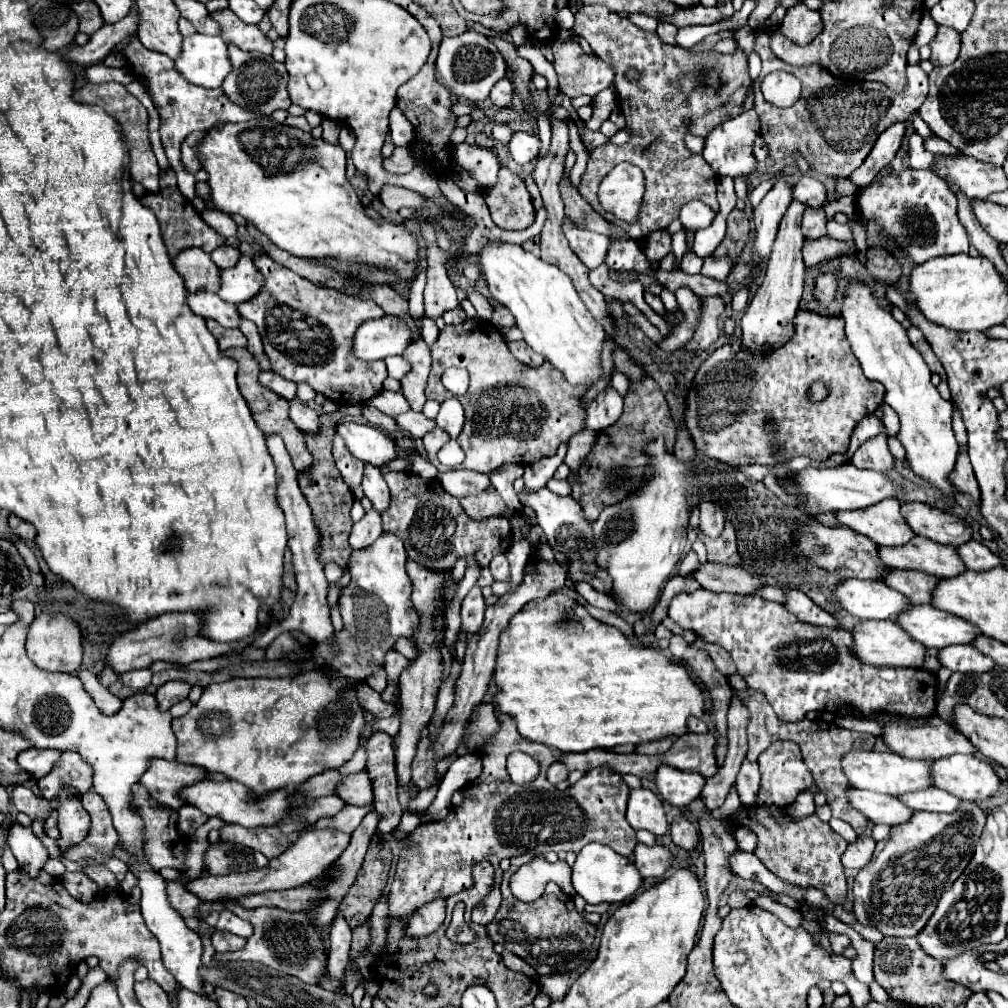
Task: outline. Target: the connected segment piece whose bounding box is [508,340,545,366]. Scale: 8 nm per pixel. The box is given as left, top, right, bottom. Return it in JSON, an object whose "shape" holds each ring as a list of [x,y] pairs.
{"shape":[[[520,340],[520,342],[508,342],[508,348],[514,354],[514,358],[520,360],[522,364],[526,364],[526,366],[540,366],[545,360],[542,358],[542,354],[536,354],[524,340]]]}

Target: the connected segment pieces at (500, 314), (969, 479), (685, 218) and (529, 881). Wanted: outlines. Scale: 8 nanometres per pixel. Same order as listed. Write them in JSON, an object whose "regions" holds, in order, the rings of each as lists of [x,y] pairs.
{"regions":[[[[498,306],[494,308],[494,314],[492,314],[492,320],[490,320],[496,328],[504,328],[504,326],[514,326],[514,316],[510,314],[510,310],[506,310],[504,306]]],[[[960,450],[960,456],[958,456],[958,462],[956,462],[954,474],[950,474],[950,480],[960,492],[968,492],[974,498],[974,502],[980,506],[980,488],[978,488],[978,482],[974,478],[966,450]]],[[[700,200],[688,202],[682,210],[680,210],[680,222],[684,224],[684,228],[688,230],[700,230],[712,224],[716,212],[710,210],[710,206],[706,206]]],[[[534,858],[510,878],[510,890],[518,900],[534,902],[542,896],[548,882],[556,882],[568,896],[576,896],[570,874],[572,868],[564,860],[550,864],[544,858]]]]}

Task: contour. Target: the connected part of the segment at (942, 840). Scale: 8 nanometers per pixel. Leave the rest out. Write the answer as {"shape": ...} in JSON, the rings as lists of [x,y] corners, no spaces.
{"shape":[[[964,802],[954,814],[936,814],[936,812],[914,812],[910,822],[898,824],[890,830],[882,846],[876,846],[872,860],[856,874],[854,878],[854,916],[862,926],[874,926],[884,936],[904,938],[916,936],[936,910],[942,894],[954,884],[954,880],[964,872],[966,864],[974,854],[974,844],[980,840],[982,828],[986,822],[986,812],[976,802]]]}

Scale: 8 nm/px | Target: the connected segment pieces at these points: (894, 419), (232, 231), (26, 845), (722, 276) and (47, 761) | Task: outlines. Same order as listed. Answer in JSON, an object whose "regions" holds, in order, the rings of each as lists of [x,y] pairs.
{"regions":[[[[882,406],[882,410],[884,410],[884,416],[882,416],[882,422],[886,424],[886,428],[888,428],[888,434],[890,436],[896,436],[896,432],[898,432],[898,416],[896,416],[896,412],[890,408],[890,406]]],[[[204,210],[204,212],[202,212],[202,218],[204,218],[204,222],[206,222],[208,226],[212,226],[212,228],[214,228],[218,234],[222,234],[224,238],[232,238],[232,236],[238,234],[236,222],[234,222],[228,214],[224,214],[224,212],[220,212],[220,210]]],[[[16,820],[10,822],[12,828],[8,832],[8,846],[12,848],[20,868],[24,868],[30,876],[38,876],[38,870],[48,860],[48,850],[30,828],[22,828]]],[[[728,254],[718,256],[718,258],[706,258],[702,266],[704,276],[712,276],[716,280],[726,280],[732,268],[732,258]]],[[[30,748],[30,750],[24,750],[18,756],[18,764],[30,774],[32,780],[40,780],[42,776],[46,776],[52,770],[52,766],[58,760],[58,756],[60,756],[58,750]]]]}

